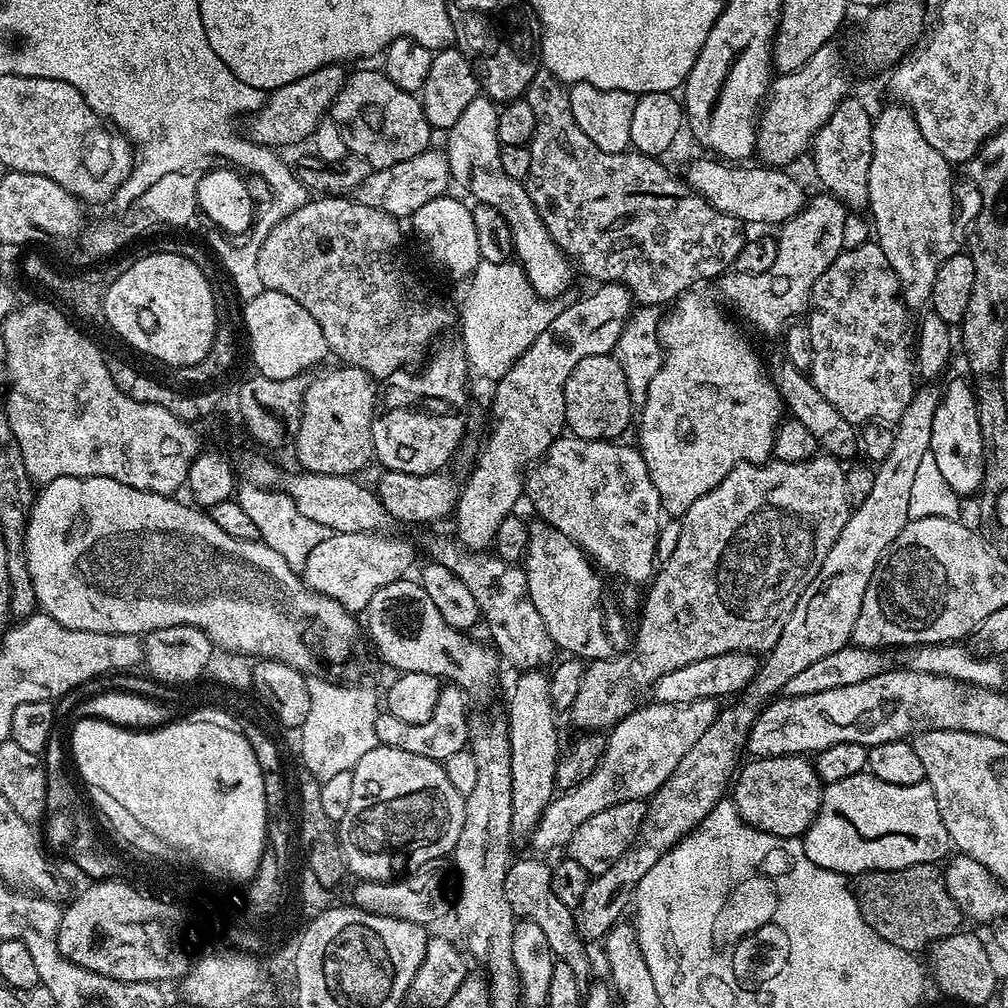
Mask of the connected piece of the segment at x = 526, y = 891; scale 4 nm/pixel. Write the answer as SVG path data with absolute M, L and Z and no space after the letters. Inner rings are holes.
M530 858L518 861L515 859L505 872L503 892L506 894L513 917L537 923L550 945L551 952L558 960L561 959L564 964L570 966L570 970L574 970L574 978L577 978L581 985L585 985L591 979L587 945L577 934L573 909L559 901L550 886L551 877L551 865L548 862Z

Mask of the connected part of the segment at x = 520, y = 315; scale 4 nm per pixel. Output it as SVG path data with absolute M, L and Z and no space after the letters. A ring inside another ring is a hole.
M480 260L466 285L468 285L468 293L464 296L464 305L461 306L460 312L458 308L458 328L460 324L460 336L464 339L460 340L465 349L472 348L472 352L470 350L471 371L475 375L477 372L484 380L495 382L503 378L506 370L510 370L510 366L531 346L534 338L538 338L538 334L546 330L546 326L550 326L558 308L551 299L544 299L536 293L524 269L516 262L499 264Z

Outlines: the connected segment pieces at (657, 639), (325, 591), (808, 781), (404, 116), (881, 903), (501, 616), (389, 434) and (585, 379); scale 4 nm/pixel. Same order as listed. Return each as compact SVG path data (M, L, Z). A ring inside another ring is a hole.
M817 454L802 462L786 462L785 460L769 459L762 464L739 464L714 490L702 494L690 510L679 521L680 533L676 536L676 545L668 556L668 561L655 573L654 583L647 589L648 597L644 600L644 617L640 620L640 629L635 629L634 643L629 651L622 656L615 656L609 660L593 660L587 665L582 674L582 682L578 685L578 694L570 709L572 720L580 728L604 728L610 730L623 718L629 716L637 707L636 695L639 692L647 693L653 684L662 678L662 674L670 674L670 670L682 670L682 666L690 666L690 662L702 662L702 658L714 658L727 652L750 652L753 654L766 654L778 642L778 634L782 634L782 626L786 626L786 618L790 618L790 610L802 598L802 590L810 586L814 574L822 570L822 562L826 562L826 554L830 554L830 546L842 534L842 526L846 526L850 515L850 505L846 498L846 468L834 456Z
M378 532L331 533L310 550L310 558L306 558L306 566L302 569L303 583L312 591L338 602L346 612L363 613L375 601L378 590L409 575L408 567L416 556L410 541L384 538Z
M807 755L798 756L761 756L752 758L739 769L734 780L734 787L730 796L736 805L738 814L752 828L758 829L766 834L775 836L786 836L789 838L803 837L804 831L814 822L814 818L820 809L822 794L825 785L820 775L816 773L816 765Z
M383 71L356 72L345 79L342 90L334 98L330 109L330 117L341 131L342 139L349 153L362 157L372 170L394 166L394 162L406 162L406 158L414 158L418 154L429 151L434 129L428 123L424 108L413 93L402 90L390 82Z
M915 864L903 872L861 872L855 877L854 891L866 926L878 938L890 942L890 946L920 954L923 948L931 949L933 944L961 931L961 910L954 898L950 898L950 890L946 890L946 882L936 864Z
M452 538L442 541L433 550L431 559L446 566L446 570L450 570L464 583L466 590L474 594L474 602L478 602L480 607L482 624L488 627L493 640L491 643L503 659L505 656L516 670L540 670L545 667L543 664L554 653L554 645L530 598L526 572L519 563L508 563L495 554L462 550L461 545Z
M402 408L402 409L392 409L381 411L376 417L373 417L371 424L371 442L372 451L375 459L379 460L382 464L380 465L385 471L398 472L398 473L408 473L408 474L426 474L441 471L446 465L444 465L452 456L452 454L457 450L466 430L466 424L463 418L458 415L458 412L448 412L452 414L428 414L426 412L418 412L416 408Z
M615 355L582 358L570 370L564 387L564 424L567 431L587 440L615 441L634 420L634 407L627 389L626 375L616 361Z

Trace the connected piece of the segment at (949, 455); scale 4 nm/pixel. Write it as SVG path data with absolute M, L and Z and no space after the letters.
M952 380L940 392L940 405L934 410L934 426L930 430L929 453L938 462L938 471L942 478L946 478L946 486L954 490L957 496L967 498L971 492L979 493L984 483L984 443L982 442L982 430L978 426L978 406L976 405L976 393L971 383L964 380Z

